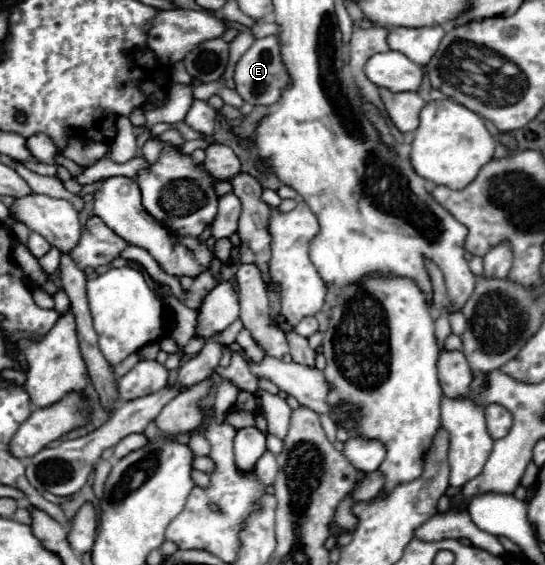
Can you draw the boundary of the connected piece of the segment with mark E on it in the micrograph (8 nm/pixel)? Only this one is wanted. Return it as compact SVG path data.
M266 36L258 38L248 52L238 60L236 72L234 72L234 82L236 82L236 92L242 96L244 102L252 106L272 106L280 100L282 90L290 86L290 76L282 60L282 50L280 50L280 38L278 36Z

